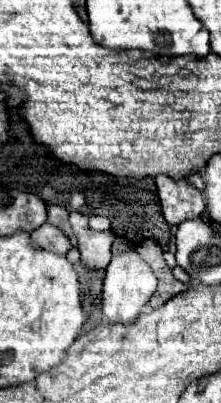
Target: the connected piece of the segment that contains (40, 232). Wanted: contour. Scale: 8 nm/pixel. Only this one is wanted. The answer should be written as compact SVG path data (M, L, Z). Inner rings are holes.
M40 225L38 229L32 231L32 239L46 251L52 251L52 253L60 253L60 255L66 255L66 251L70 249L70 239L68 235L58 229L56 225Z

